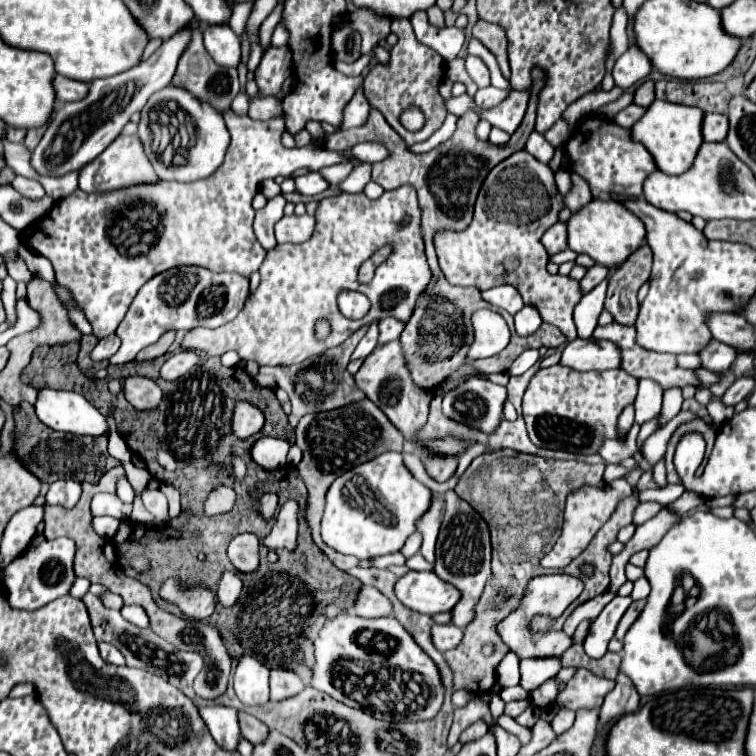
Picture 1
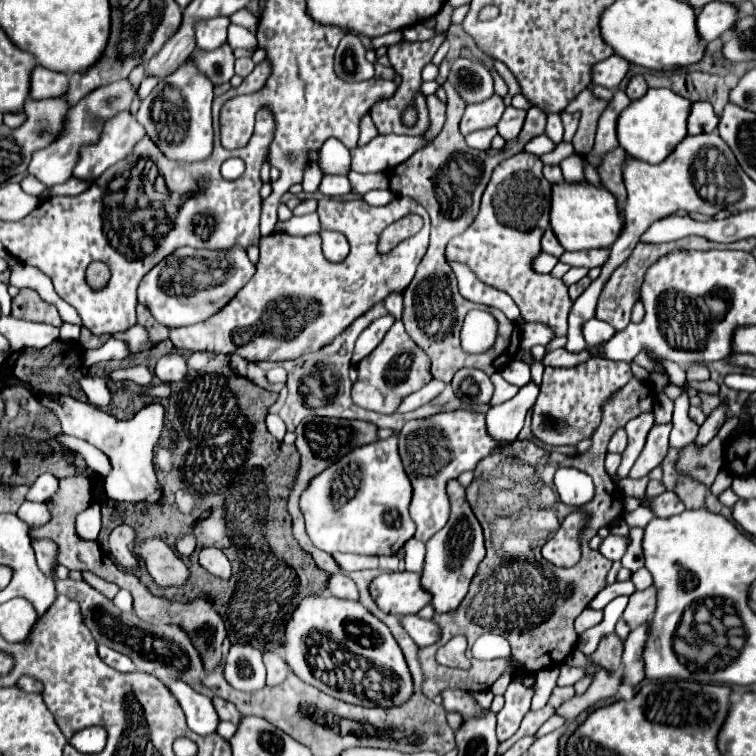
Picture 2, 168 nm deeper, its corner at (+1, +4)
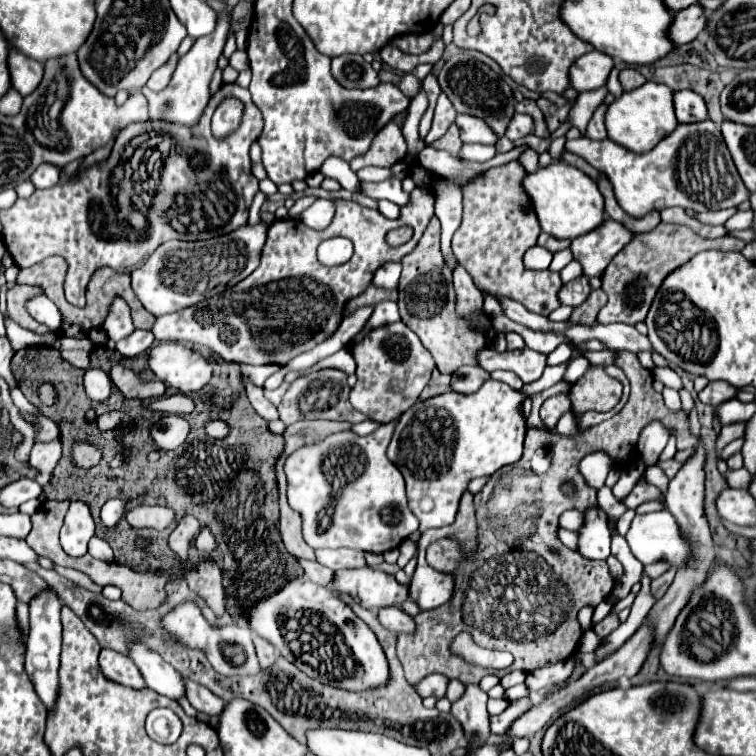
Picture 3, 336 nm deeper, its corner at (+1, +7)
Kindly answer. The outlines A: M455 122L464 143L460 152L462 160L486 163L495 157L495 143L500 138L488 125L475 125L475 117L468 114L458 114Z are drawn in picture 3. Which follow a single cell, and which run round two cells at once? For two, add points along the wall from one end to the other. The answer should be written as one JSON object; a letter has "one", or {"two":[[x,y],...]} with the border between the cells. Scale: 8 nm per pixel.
{"A":{"two":[[464,144],[470,142],[494,144]]}}

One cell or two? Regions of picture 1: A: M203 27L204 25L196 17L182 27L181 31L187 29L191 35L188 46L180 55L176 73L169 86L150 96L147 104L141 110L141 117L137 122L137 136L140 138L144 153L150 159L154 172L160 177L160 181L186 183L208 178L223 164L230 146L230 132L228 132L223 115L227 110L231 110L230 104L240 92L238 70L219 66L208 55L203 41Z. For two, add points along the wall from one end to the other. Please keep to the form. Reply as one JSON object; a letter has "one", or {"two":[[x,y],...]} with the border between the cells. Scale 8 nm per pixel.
{"A":{"two":[[169,85],[188,91],[222,115]]}}

